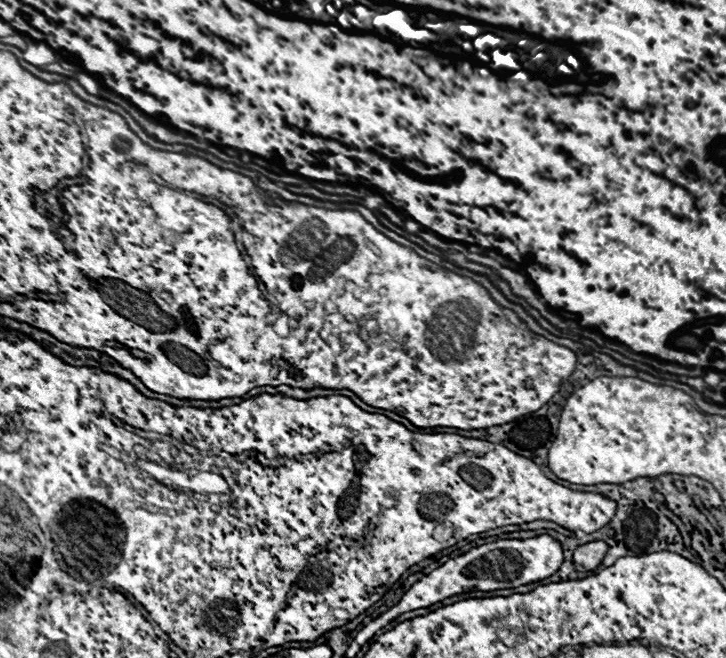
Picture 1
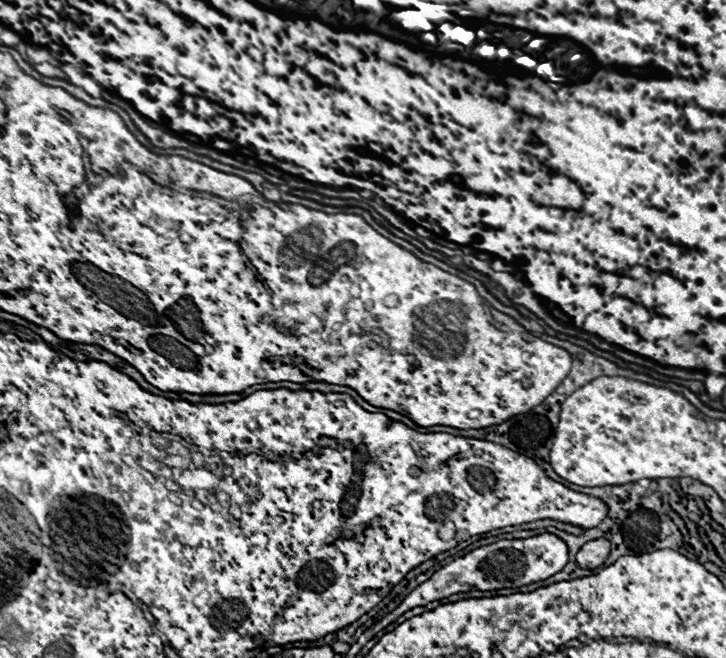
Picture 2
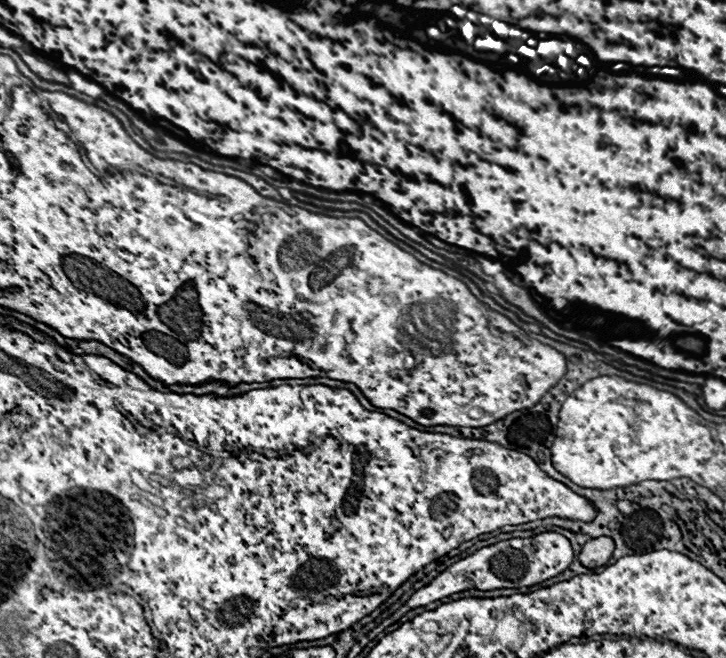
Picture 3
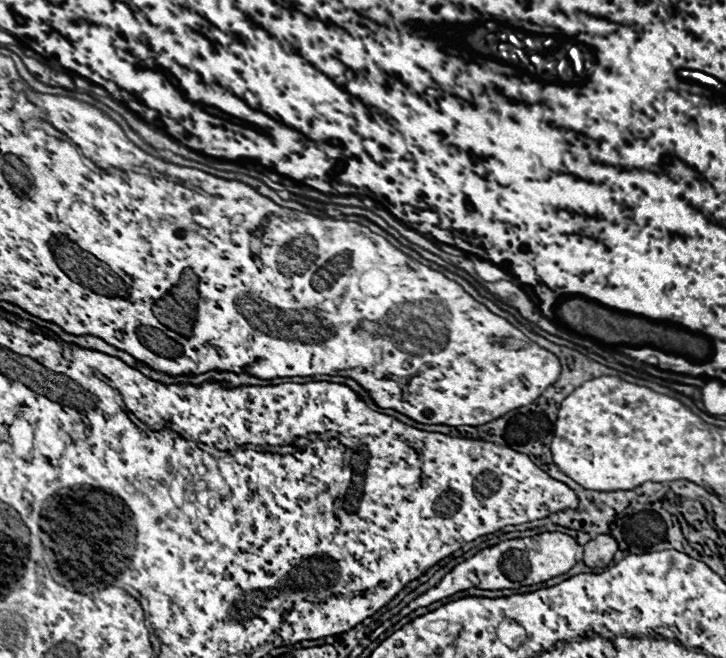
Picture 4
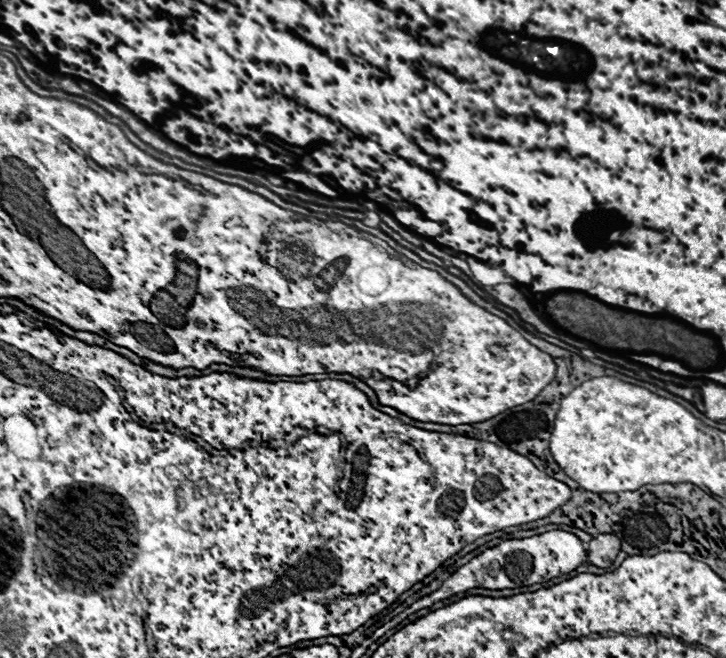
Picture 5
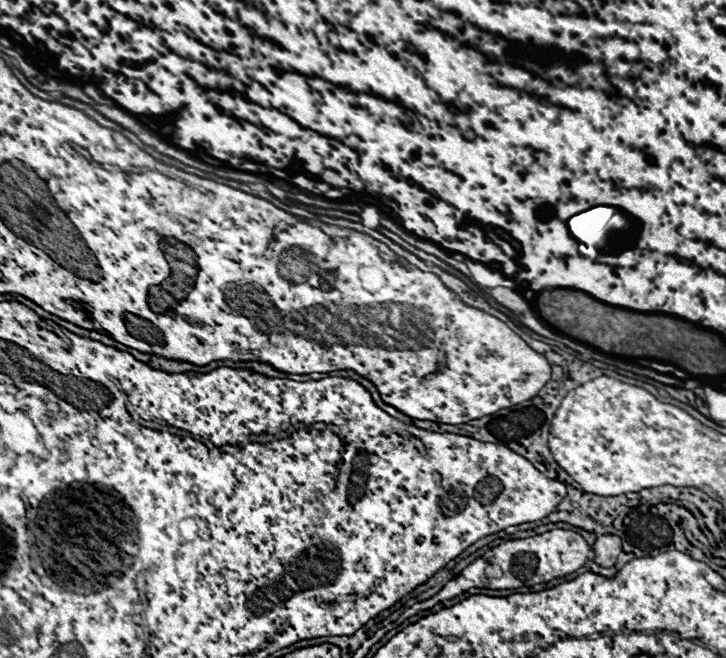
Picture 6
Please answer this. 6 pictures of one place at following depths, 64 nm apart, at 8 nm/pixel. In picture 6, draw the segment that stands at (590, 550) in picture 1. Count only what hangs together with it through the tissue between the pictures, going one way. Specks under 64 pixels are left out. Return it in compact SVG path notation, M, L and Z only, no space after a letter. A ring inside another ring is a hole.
M604 534L604 536L598 536L598 540L594 542L592 546L592 552L594 552L594 560L604 566L604 568L610 568L616 564L620 552L622 552L622 540L614 534Z

